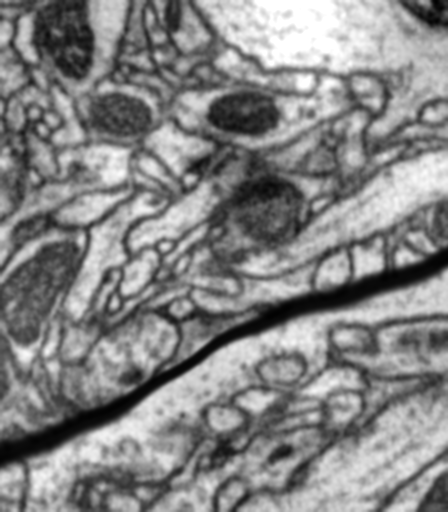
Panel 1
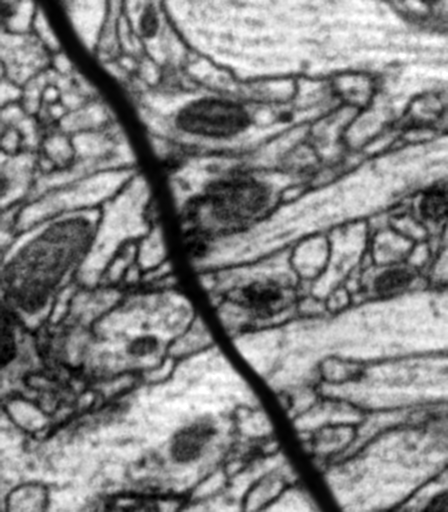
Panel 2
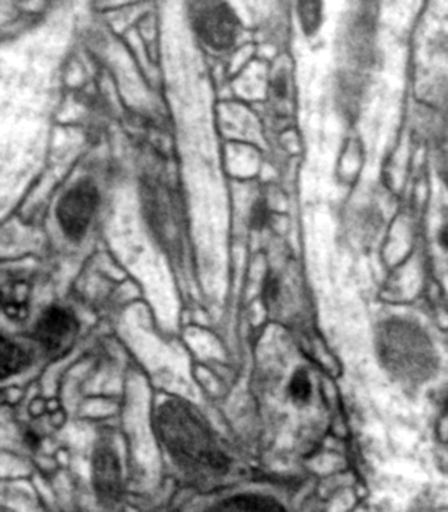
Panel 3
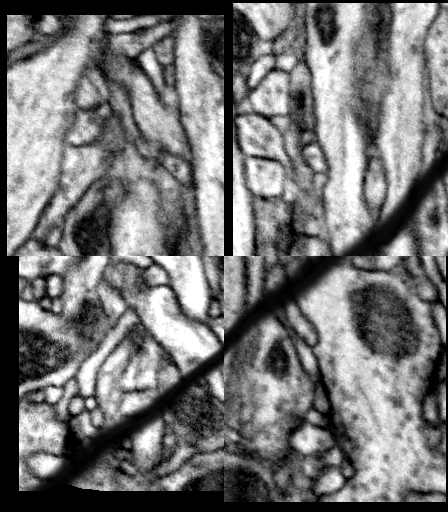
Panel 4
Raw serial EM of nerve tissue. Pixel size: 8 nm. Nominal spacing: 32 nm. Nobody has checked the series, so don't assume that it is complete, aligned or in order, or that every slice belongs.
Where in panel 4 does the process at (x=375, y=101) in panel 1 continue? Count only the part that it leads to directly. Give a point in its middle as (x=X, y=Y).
(x=92, y=88)

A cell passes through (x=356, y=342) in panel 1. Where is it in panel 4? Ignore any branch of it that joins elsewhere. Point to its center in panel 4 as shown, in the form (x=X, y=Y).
(x=375, y=189)

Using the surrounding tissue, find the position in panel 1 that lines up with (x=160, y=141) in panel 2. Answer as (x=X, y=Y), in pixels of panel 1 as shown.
(x=192, y=139)

